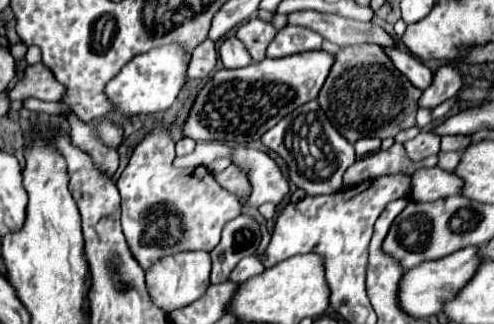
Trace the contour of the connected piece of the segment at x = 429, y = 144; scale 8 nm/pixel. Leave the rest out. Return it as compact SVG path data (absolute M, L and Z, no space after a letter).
M422 129L418 133L418 137L414 137L412 141L404 143L406 151L408 151L408 157L412 161L422 161L430 155L436 155L440 151L440 137L428 129Z

